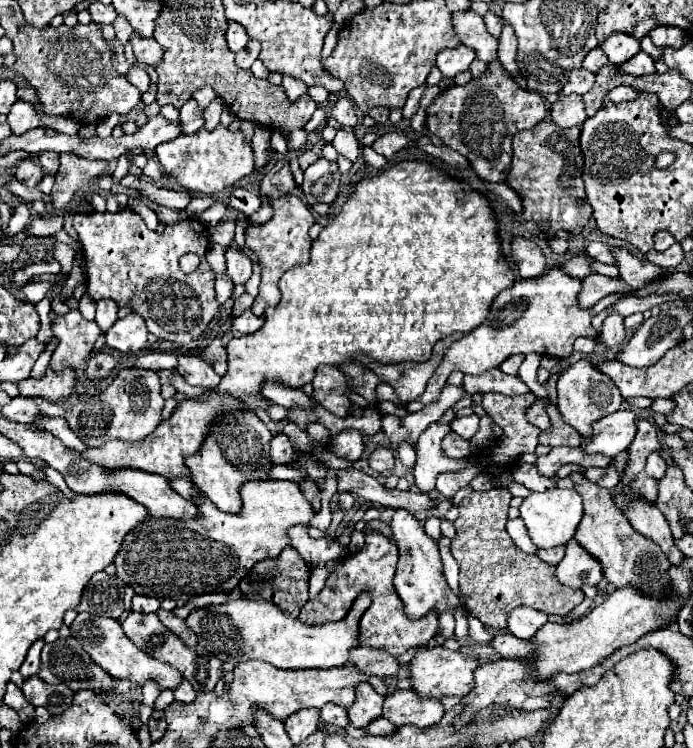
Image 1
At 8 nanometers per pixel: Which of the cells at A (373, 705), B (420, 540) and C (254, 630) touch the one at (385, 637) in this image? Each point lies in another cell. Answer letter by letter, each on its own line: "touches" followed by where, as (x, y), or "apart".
A: apart
B: touches (399, 595)
C: touches (346, 615)

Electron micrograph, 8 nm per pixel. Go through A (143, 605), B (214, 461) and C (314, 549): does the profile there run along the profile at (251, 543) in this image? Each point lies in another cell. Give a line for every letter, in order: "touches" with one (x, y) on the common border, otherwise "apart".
A: touches (148, 595)
B: touches (239, 495)
C: touches (292, 527)

